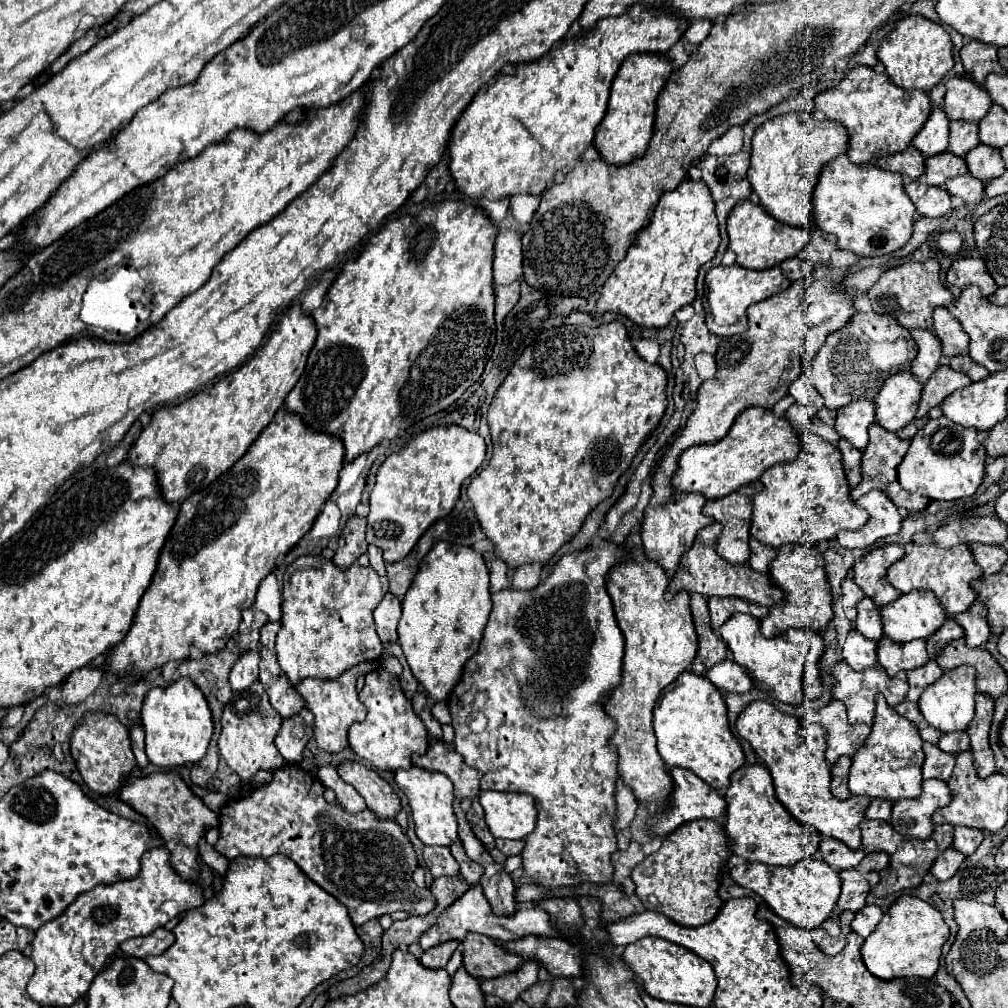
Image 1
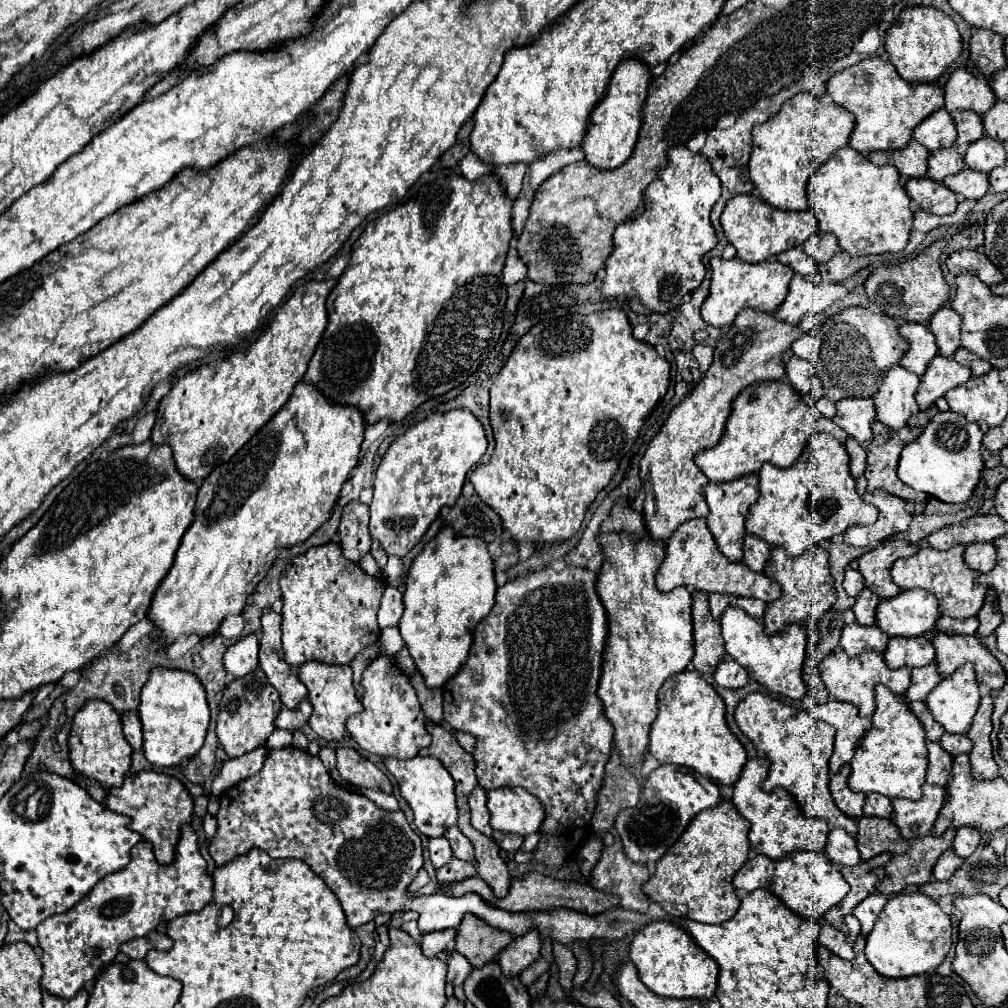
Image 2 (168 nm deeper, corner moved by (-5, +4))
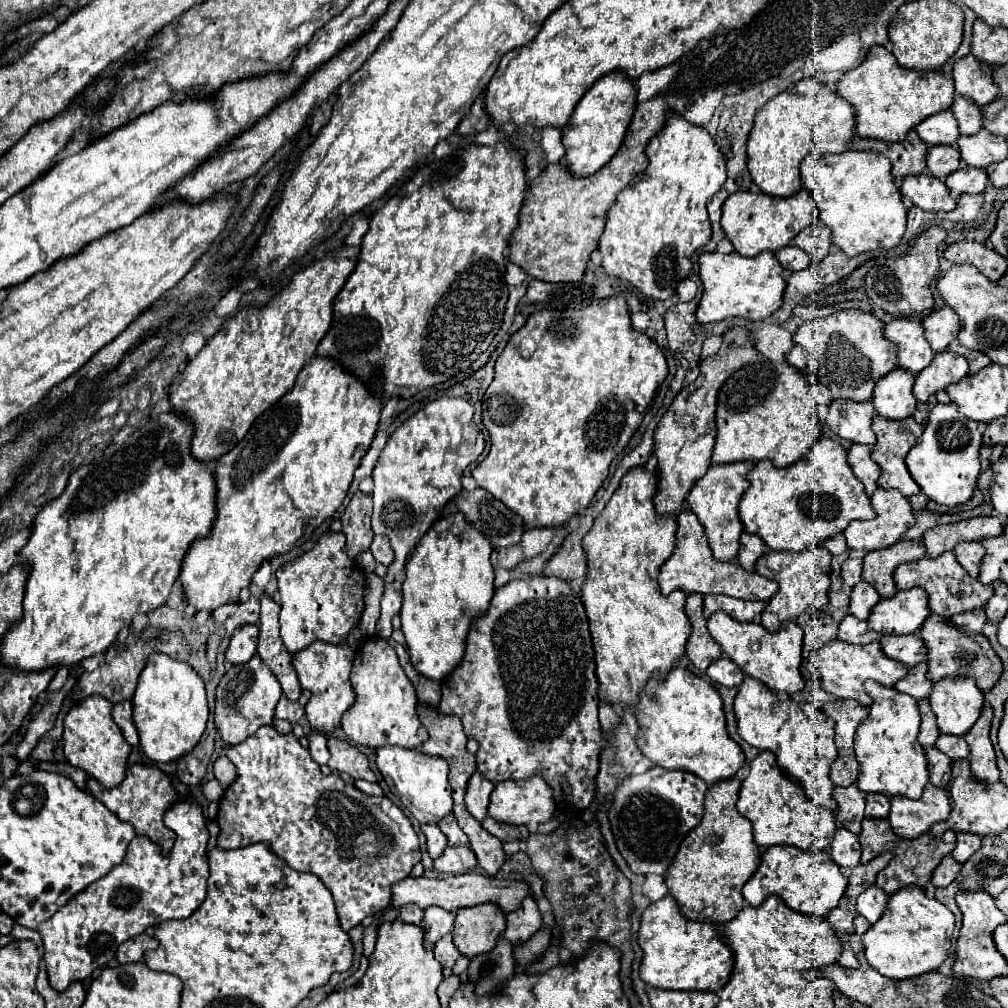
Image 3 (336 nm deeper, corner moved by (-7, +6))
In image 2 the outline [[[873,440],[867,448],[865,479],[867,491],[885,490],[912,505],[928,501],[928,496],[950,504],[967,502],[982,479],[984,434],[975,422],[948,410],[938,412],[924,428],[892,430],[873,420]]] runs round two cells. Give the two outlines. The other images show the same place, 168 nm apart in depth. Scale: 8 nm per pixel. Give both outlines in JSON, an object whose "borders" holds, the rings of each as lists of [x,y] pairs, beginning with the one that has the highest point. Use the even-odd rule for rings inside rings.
{"borders":[[[[948,410],[938,412],[916,440],[902,449],[898,478],[913,490],[950,504],[967,502],[982,479],[984,434],[975,422]]],[[[873,420],[871,423],[871,430],[873,433],[873,440],[870,442],[867,448],[867,467],[865,470],[865,479],[867,480],[867,491],[875,492],[875,490],[885,490],[893,496],[898,496],[901,500],[907,501],[912,505],[916,502],[922,503],[928,501],[928,495],[926,493],[913,490],[907,484],[904,484],[900,478],[898,478],[898,466],[902,449],[908,445],[909,442],[913,442],[920,436],[923,428],[909,428],[908,425],[900,430],[892,430],[888,426],[879,422],[879,420]]]]}

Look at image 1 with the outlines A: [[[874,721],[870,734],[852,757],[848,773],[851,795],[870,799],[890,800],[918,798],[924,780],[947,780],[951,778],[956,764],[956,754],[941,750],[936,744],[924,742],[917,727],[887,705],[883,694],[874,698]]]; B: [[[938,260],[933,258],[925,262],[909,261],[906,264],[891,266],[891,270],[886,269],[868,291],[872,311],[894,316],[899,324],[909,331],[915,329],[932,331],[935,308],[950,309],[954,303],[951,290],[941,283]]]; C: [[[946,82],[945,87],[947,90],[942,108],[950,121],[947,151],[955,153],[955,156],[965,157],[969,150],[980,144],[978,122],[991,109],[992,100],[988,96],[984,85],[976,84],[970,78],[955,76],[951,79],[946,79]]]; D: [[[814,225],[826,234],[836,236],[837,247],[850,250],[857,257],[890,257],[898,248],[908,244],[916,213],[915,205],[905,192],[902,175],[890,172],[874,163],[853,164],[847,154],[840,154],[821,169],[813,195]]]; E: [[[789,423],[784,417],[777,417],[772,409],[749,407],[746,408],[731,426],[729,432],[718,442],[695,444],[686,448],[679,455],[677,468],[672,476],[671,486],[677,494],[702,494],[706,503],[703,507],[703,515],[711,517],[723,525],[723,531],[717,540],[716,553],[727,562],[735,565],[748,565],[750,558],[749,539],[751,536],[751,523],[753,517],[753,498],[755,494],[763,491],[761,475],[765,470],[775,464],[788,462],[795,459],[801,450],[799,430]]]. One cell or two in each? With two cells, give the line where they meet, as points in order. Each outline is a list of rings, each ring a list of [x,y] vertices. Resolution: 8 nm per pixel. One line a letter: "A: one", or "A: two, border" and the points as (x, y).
A: two, border (924, 742), (921, 746), (924, 756), (921, 775), (924, 778)
B: one
C: two, border (950, 121), (952, 119), (963, 119), (977, 123)
D: one
E: two, border (759, 479), (754, 479), (721, 497), (706, 500)

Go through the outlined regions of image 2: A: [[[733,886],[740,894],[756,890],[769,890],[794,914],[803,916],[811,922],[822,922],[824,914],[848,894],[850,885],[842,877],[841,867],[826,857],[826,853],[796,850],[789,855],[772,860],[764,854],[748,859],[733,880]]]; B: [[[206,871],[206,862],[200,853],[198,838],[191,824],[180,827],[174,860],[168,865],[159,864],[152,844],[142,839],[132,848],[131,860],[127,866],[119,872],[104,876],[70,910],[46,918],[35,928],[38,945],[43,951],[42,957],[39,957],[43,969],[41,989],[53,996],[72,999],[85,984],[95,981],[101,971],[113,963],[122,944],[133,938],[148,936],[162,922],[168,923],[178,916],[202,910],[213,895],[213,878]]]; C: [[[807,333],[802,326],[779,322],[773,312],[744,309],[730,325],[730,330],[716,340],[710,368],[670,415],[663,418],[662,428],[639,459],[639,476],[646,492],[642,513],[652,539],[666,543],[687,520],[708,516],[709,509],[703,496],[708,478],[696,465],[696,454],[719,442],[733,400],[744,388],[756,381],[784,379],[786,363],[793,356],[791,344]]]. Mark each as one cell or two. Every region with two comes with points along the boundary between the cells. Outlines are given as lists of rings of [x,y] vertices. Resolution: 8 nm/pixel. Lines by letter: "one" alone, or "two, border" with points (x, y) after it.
A: one
B: one
C: one

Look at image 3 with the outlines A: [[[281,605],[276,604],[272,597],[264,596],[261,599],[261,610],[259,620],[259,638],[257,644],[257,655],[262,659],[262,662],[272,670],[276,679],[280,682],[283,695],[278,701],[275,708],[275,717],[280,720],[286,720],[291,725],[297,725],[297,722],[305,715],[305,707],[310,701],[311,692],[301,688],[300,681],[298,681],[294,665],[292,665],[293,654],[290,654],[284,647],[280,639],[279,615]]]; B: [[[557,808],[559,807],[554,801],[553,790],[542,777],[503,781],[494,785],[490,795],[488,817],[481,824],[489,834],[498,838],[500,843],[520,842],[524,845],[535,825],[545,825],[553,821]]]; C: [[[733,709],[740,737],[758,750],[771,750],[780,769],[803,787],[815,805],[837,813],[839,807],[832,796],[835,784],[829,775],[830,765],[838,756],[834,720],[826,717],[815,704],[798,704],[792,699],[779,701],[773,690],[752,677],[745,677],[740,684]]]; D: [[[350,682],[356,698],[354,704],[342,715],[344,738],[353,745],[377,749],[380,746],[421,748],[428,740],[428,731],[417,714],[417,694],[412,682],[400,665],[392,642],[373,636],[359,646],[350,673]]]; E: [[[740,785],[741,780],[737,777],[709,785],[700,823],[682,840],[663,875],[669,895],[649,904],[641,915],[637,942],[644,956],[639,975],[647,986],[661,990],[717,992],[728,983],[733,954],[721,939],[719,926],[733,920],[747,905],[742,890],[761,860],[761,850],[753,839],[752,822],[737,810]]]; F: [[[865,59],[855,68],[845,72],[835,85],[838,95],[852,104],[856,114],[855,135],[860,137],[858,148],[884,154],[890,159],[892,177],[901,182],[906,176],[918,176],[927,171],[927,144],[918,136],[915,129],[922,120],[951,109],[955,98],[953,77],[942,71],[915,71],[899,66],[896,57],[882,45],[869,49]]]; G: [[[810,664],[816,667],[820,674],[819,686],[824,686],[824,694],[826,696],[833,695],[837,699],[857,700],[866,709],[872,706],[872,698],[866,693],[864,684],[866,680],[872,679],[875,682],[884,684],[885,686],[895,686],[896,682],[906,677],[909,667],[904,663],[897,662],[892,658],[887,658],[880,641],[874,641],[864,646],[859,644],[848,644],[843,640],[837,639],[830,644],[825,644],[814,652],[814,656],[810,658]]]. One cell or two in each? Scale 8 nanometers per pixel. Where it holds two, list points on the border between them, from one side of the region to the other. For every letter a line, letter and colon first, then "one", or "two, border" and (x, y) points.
A: two, border (302, 688), (295, 701), (283, 695)
B: two, border (488, 816), (490, 815), (501, 823), (526, 825), (532, 828)
C: one
D: one
E: two, border (669, 894), (677, 904), (680, 912), (688, 919), (709, 921), (718, 926)
F: two, border (914, 129), (902, 141), (892, 142), (872, 138), (860, 139)
G: one

